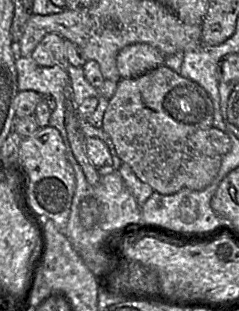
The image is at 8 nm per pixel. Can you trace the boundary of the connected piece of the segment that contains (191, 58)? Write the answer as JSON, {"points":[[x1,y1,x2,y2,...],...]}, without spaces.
{"points":[[185,50,179,74,200,85,212,100,214,110,220,110,219,81,216,75,217,58,214,54]]}

